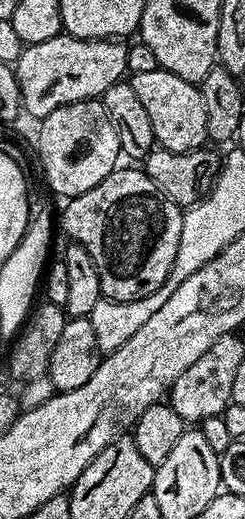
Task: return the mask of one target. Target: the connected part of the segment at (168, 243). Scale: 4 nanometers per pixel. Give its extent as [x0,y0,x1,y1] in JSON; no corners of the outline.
[59,169,182,301]

